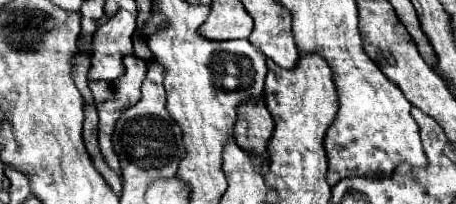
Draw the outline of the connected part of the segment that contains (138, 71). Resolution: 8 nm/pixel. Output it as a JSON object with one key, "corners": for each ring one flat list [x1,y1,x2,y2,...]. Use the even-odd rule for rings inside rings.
{"corners":[[127,55,127,57,123,59,123,65,125,65,125,73,123,73,119,79,115,79,113,83,105,83,105,81,91,81,91,83,89,83,89,89,91,89,93,99,95,99,97,113,99,113,99,149,101,149,101,153,103,153,105,161,107,161,107,163,111,165,111,169,117,171,117,173,119,173,119,159,117,159,117,155,113,153,113,147,111,147,111,133,113,133,113,129,115,129,115,121,119,119,119,115,121,115,127,107,131,107,131,105,135,105,135,103,139,101,141,83,143,83,145,73,147,73,147,63,141,61,141,59,135,57,135,55]]}

